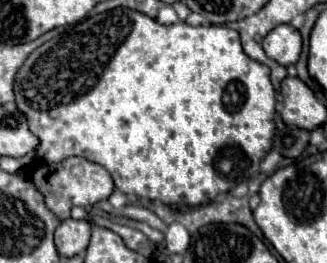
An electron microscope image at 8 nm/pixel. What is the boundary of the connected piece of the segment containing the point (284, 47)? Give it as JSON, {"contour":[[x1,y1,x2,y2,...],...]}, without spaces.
{"contour":[[280,24,264,38,264,52,280,66,296,64,302,52,302,36,292,24]]}

